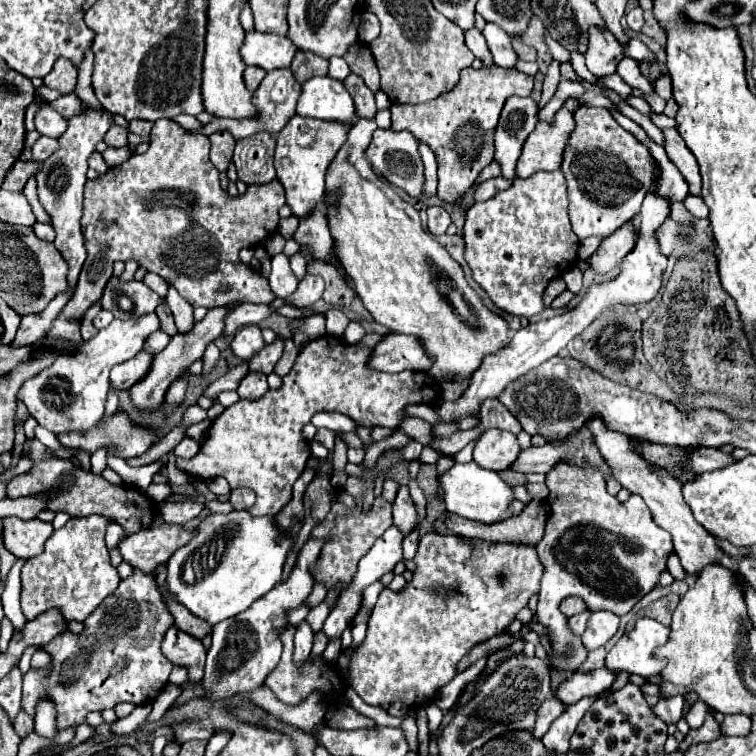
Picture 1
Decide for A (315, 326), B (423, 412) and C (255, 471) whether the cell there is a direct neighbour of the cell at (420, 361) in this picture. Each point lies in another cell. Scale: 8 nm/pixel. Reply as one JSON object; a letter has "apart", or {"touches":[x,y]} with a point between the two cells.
{"A":"apart","B":"apart","C":{"touches":[391,372]}}

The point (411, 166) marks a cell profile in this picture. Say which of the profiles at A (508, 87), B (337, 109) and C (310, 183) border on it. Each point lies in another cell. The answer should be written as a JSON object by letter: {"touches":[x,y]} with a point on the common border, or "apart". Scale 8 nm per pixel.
{"A":{"touches":[405,130]},"B":"apart","C":"apart"}

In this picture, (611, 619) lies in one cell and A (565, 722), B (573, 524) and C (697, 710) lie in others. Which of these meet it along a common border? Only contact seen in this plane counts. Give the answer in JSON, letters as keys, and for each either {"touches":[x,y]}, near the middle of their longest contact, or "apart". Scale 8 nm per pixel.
{"A":"apart","B":{"touches":[582,644]},"C":"apart"}

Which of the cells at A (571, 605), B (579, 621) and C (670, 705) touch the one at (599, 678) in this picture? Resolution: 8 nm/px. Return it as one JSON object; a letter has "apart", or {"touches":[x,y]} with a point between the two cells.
{"A":"apart","B":"apart","C":"apart"}

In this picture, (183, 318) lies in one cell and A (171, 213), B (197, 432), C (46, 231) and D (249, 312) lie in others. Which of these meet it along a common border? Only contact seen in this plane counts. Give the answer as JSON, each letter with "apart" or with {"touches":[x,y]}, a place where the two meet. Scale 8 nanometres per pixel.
{"A":{"touches":[181,296]},"B":"apart","C":"apart","D":"apart"}

